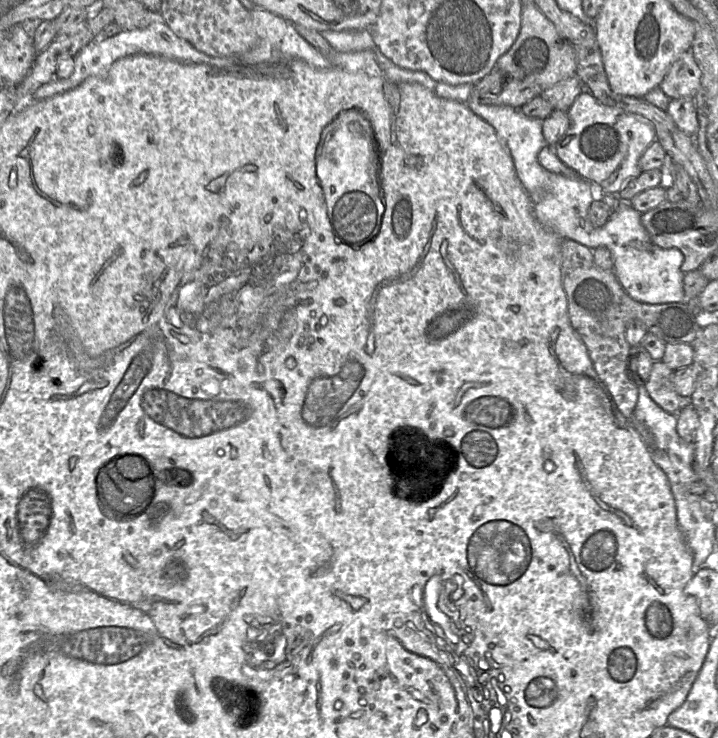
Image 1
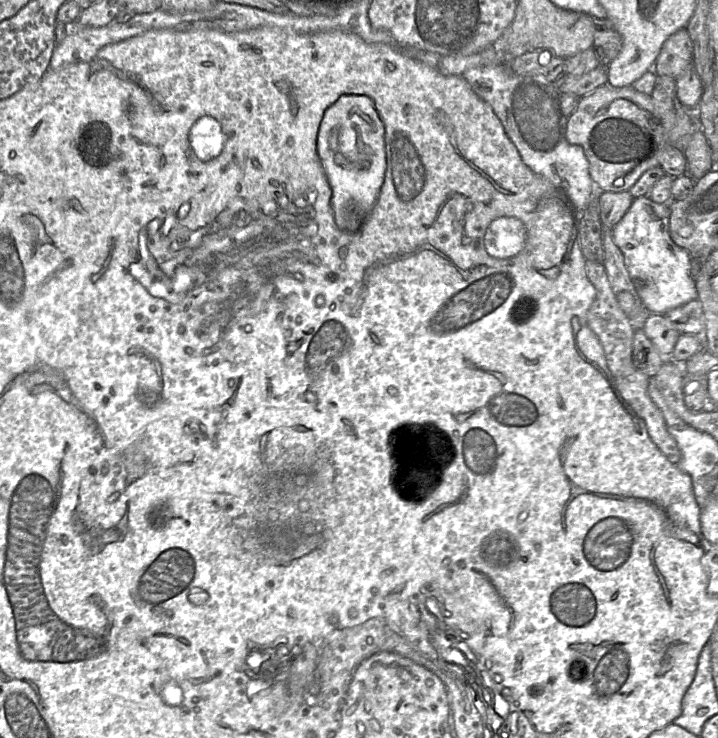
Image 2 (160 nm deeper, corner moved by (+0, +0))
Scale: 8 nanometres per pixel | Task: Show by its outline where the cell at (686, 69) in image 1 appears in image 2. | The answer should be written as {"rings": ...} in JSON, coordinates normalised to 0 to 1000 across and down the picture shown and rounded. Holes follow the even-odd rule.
{"rings":[[[957,38],[935,46],[923,58],[911,87],[914,103],[932,103],[943,107],[965,85],[965,58]]]}

